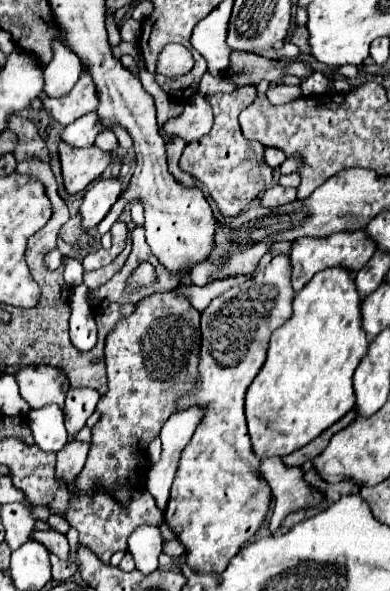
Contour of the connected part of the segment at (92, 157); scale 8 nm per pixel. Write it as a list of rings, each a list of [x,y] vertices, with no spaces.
[[[66,144],[58,146],[64,188],[68,194],[82,192],[90,182],[98,180],[106,166],[112,162],[108,152],[102,152],[98,146],[90,148],[68,148]]]

